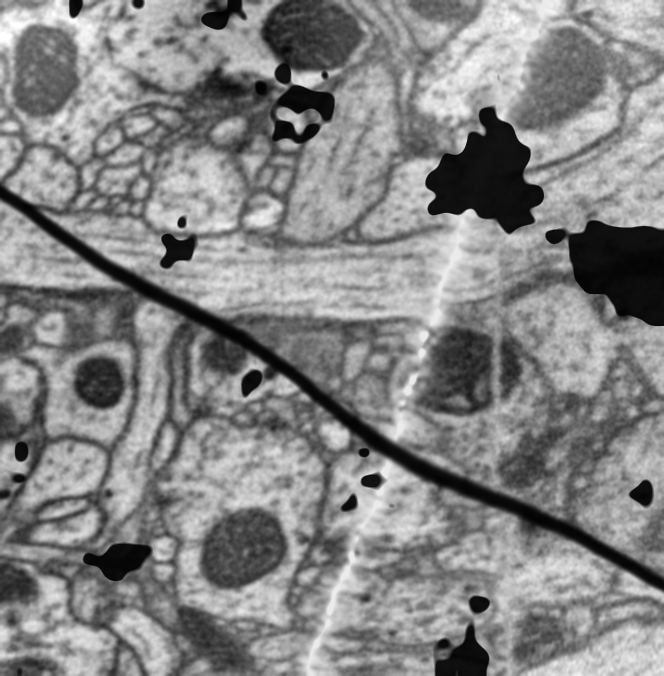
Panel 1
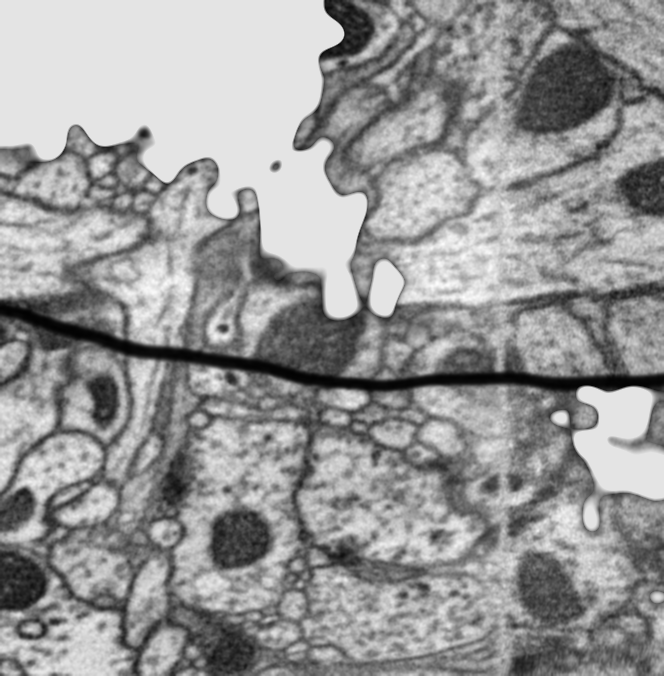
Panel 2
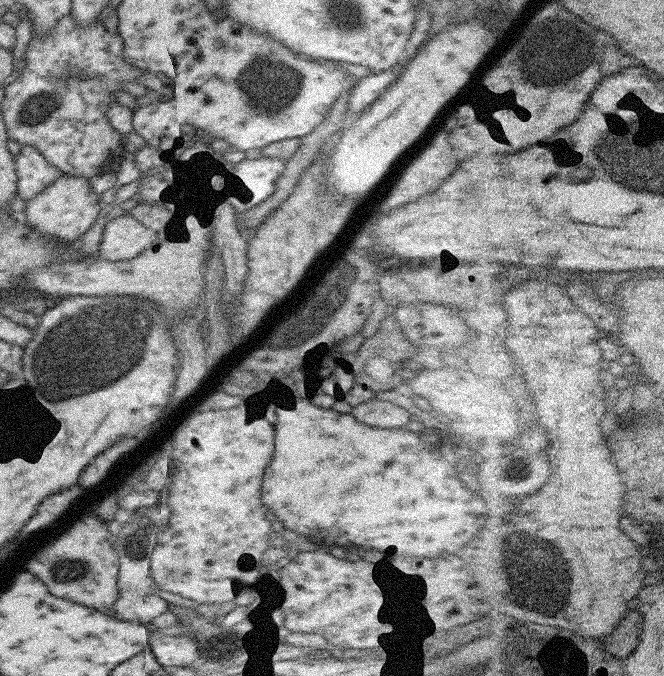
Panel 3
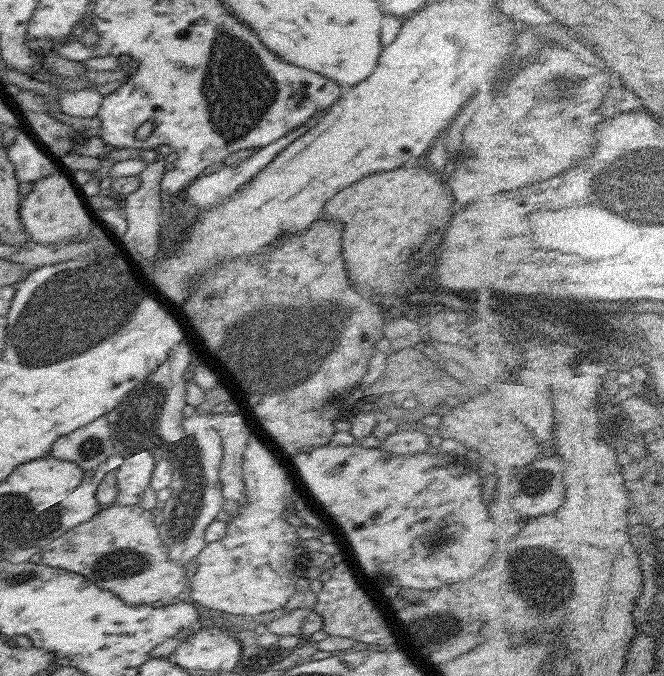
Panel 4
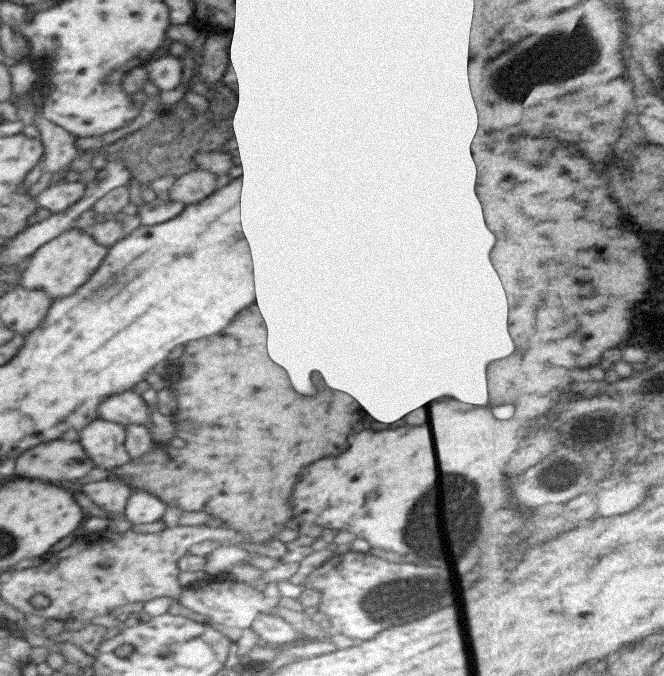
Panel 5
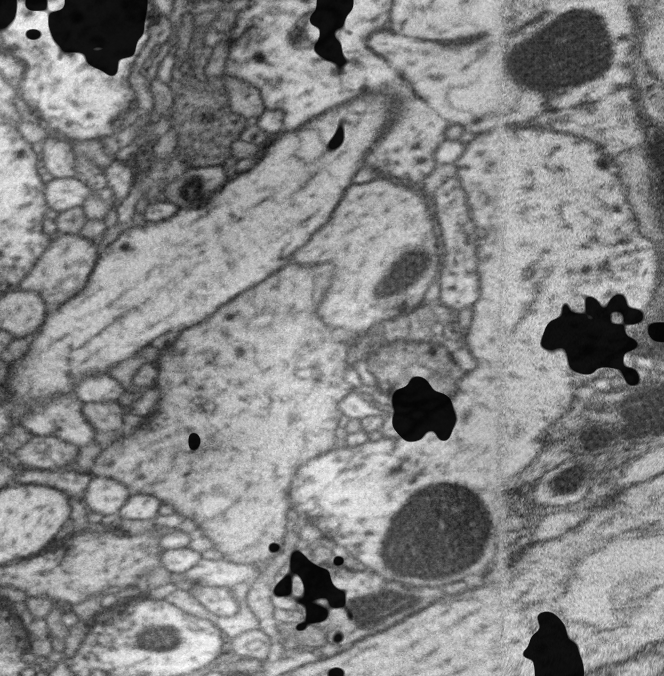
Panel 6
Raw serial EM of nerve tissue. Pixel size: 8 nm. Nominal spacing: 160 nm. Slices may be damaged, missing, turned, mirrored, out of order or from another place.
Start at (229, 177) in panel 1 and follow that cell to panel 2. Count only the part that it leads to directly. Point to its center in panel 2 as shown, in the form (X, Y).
(157, 284)

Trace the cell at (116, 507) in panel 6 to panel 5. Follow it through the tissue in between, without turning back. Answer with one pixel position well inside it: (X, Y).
(110, 496)

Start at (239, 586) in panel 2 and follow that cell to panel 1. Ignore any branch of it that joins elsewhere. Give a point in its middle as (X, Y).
(243, 503)

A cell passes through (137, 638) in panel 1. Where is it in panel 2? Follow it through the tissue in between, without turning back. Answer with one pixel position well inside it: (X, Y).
(158, 660)

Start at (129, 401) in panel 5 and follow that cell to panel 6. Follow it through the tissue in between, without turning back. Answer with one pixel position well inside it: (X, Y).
(99, 388)

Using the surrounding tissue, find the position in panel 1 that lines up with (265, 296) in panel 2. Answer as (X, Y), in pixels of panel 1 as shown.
(254, 308)

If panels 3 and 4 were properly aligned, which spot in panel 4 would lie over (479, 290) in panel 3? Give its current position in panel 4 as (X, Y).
(478, 326)

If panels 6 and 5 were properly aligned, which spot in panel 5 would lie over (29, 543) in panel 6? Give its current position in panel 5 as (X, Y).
(27, 551)

